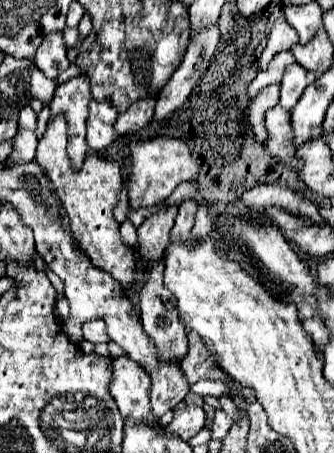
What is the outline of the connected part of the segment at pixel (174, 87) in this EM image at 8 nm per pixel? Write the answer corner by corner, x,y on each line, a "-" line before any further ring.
214,25
210,29
204,29
198,37
190,41
180,67
174,71
170,81
160,89
152,123
166,119
190,97
192,87
198,83
202,73
206,73
214,57
218,37
220,37
220,31
218,31
218,25

